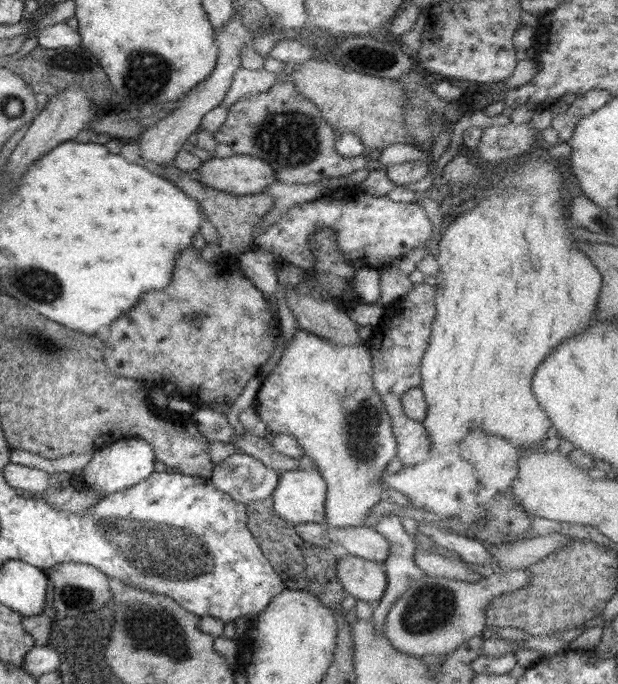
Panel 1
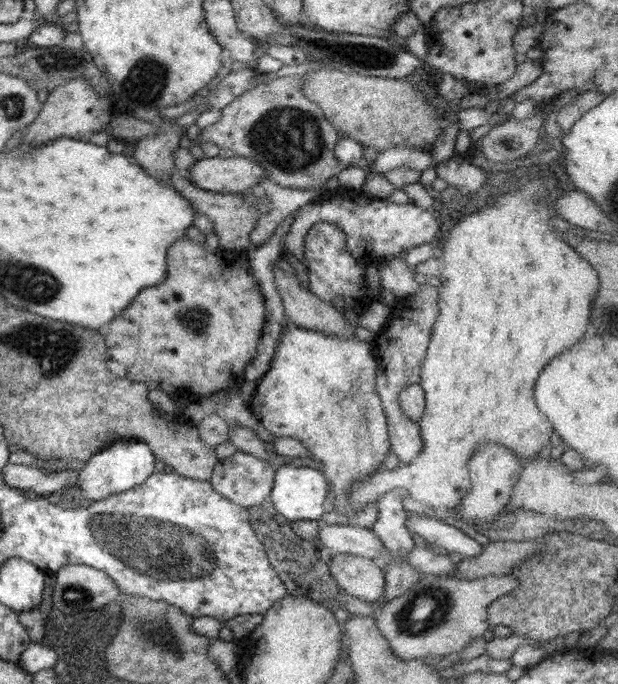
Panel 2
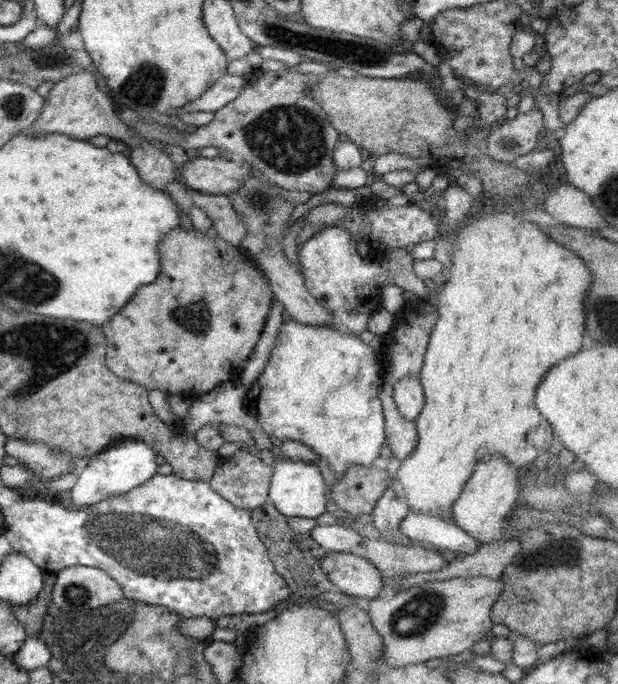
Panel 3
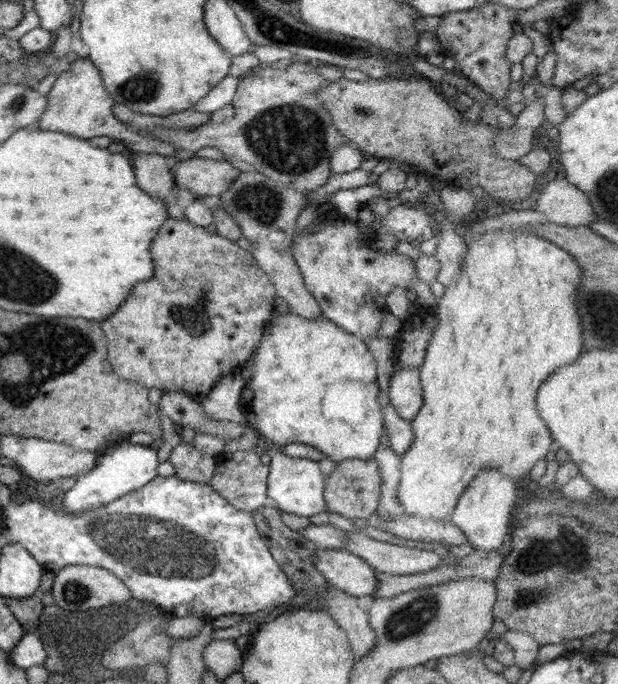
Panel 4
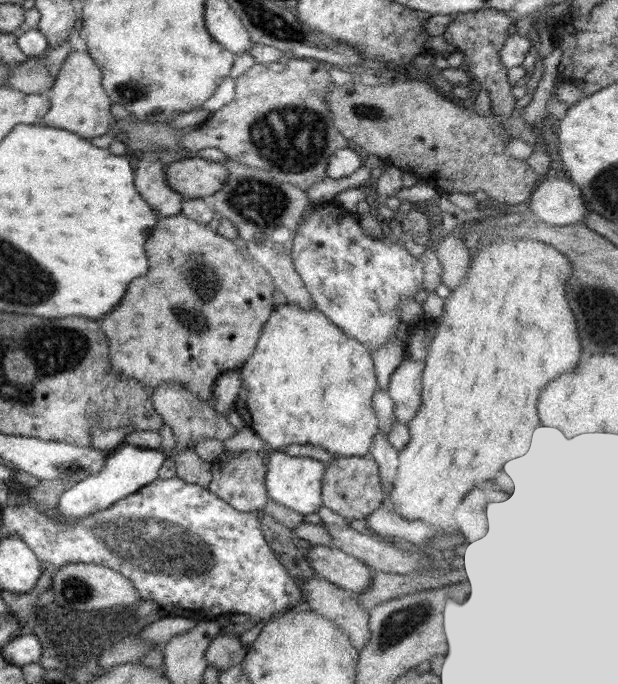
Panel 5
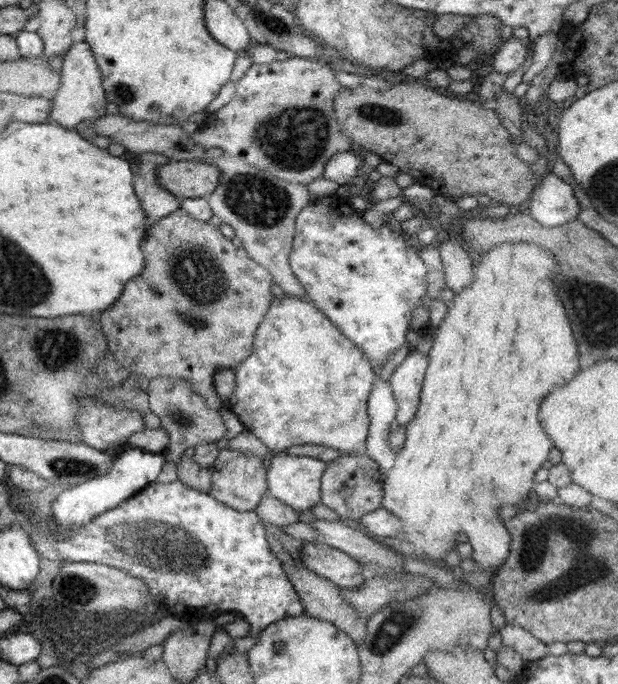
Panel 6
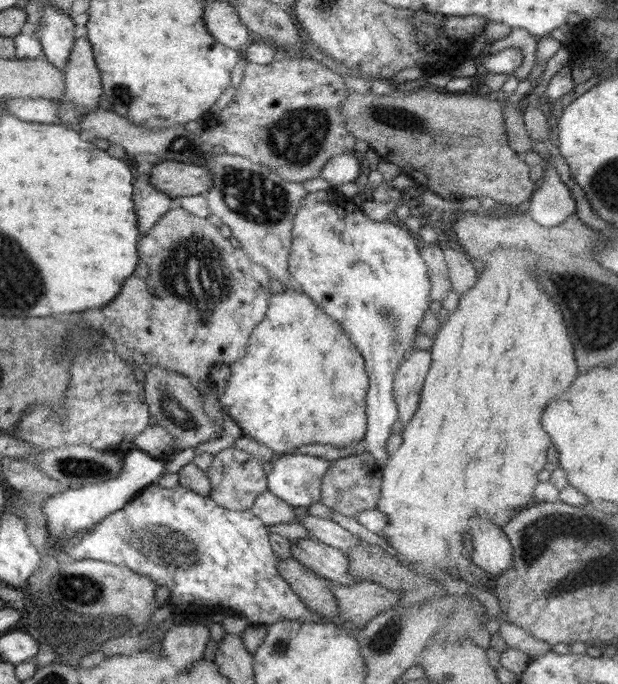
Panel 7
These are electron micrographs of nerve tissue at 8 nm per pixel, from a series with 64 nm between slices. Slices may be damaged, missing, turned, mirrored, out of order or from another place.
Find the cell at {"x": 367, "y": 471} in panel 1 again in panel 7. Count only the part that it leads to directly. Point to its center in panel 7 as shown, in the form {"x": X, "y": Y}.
{"x": 302, "y": 382}

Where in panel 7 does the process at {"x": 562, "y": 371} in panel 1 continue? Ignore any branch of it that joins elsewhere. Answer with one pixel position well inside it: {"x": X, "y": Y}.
{"x": 607, "y": 427}

